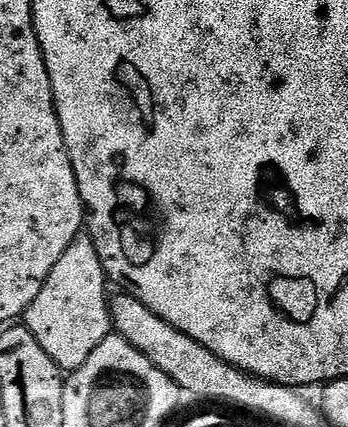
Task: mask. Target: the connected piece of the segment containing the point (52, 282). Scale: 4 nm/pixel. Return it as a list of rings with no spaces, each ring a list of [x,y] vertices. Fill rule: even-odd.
[[[65,246],[51,266],[47,268],[38,290],[29,298],[28,305],[22,314],[23,326],[32,335],[34,343],[48,354],[57,368],[60,366],[68,367],[67,369],[75,369],[93,348],[108,338],[112,331],[106,295],[104,299],[99,285],[96,284],[97,272],[94,270],[93,256],[87,250],[84,252],[82,248],[72,246]]]

